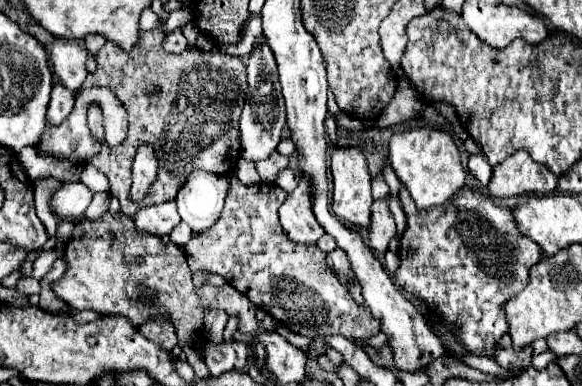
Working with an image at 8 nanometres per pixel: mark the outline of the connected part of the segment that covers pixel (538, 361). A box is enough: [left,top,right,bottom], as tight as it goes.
[530,351,556,369]

